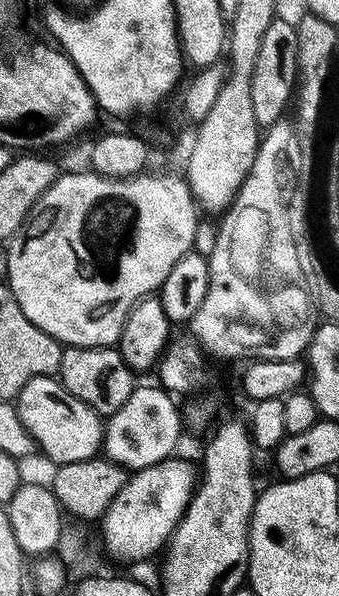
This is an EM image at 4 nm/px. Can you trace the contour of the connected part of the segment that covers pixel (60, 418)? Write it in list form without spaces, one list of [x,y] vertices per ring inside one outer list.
[[[53,376],[33,378],[33,382],[21,390],[17,407],[25,430],[35,440],[36,449],[40,453],[44,452],[55,466],[89,462],[104,451],[104,417],[85,406],[85,402],[73,398],[73,394],[65,390],[62,380]]]

